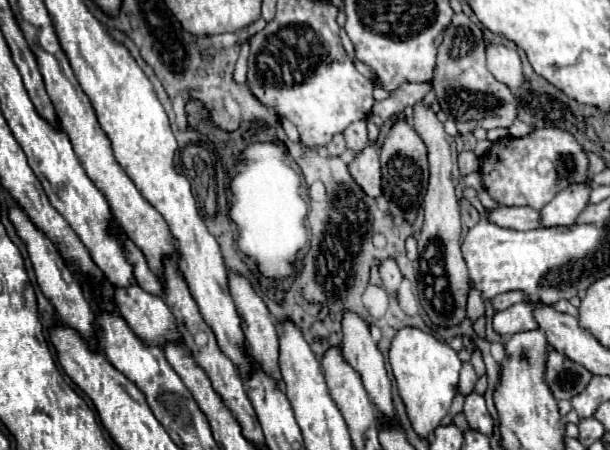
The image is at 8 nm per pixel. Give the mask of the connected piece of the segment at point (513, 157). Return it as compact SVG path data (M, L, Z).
M542 126L534 128L528 136L506 136L494 142L490 150L480 158L480 174L486 192L494 202L500 202L504 206L530 206L534 210L540 210L566 186L590 182L590 162L584 148L568 130Z

